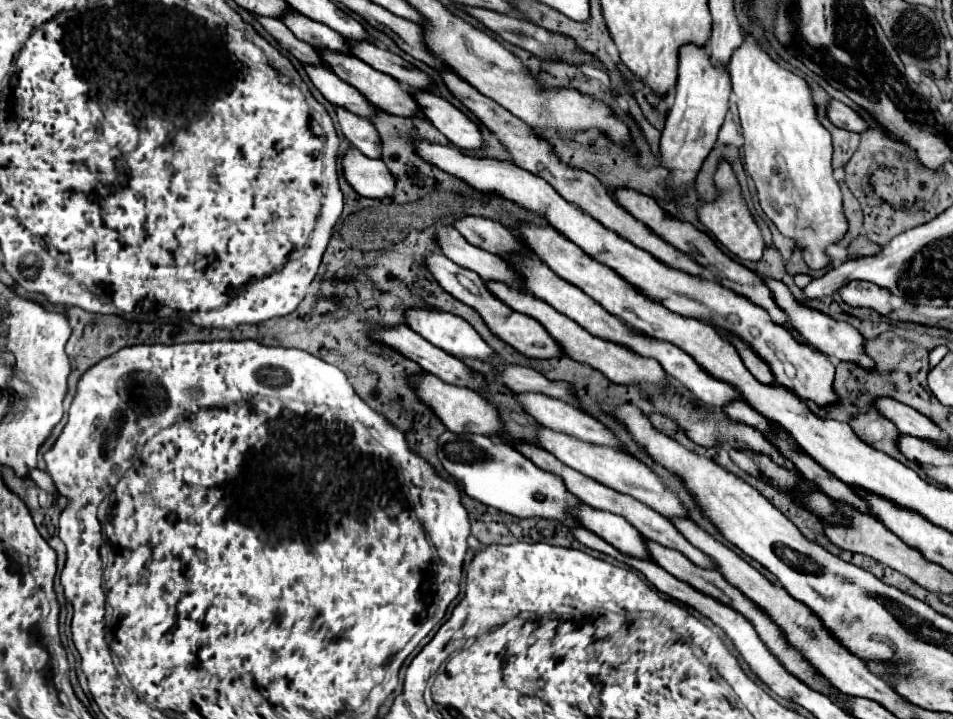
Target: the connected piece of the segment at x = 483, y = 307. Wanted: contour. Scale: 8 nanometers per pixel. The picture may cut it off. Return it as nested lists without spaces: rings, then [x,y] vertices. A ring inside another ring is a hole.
[[[434,251],[424,255],[424,265],[428,267],[428,271],[436,279],[436,283],[446,293],[450,293],[458,301],[466,303],[468,307],[472,307],[484,319],[484,323],[492,331],[492,335],[496,335],[498,339],[502,339],[504,343],[514,347],[518,353],[522,353],[530,359],[550,359],[550,357],[560,357],[562,355],[562,349],[556,345],[556,341],[546,333],[546,329],[538,321],[534,321],[532,317],[526,317],[518,311],[512,311],[508,305],[504,305],[502,301],[492,297],[492,293],[488,293],[488,289],[484,289],[484,281],[480,279],[478,273],[474,273],[470,269],[464,269],[464,267],[458,267],[448,257],[444,257],[442,253],[434,253]]]

